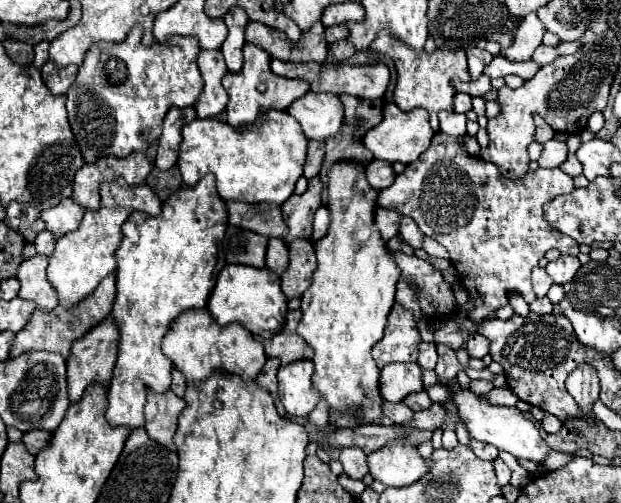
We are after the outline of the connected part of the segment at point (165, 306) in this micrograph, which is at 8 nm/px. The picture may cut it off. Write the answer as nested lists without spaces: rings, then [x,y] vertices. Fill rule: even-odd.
[[[207,173],[197,185],[181,187],[169,195],[157,217],[133,211],[123,225],[123,241],[117,249],[117,297],[113,303],[113,317],[121,327],[119,357],[109,383],[109,425],[127,425],[131,429],[143,427],[143,405],[147,391],[163,393],[171,385],[171,361],[161,353],[161,339],[169,331],[171,321],[187,309],[203,309],[215,285],[215,275],[226,265],[221,241],[227,231],[227,207],[215,187],[215,175]]]

